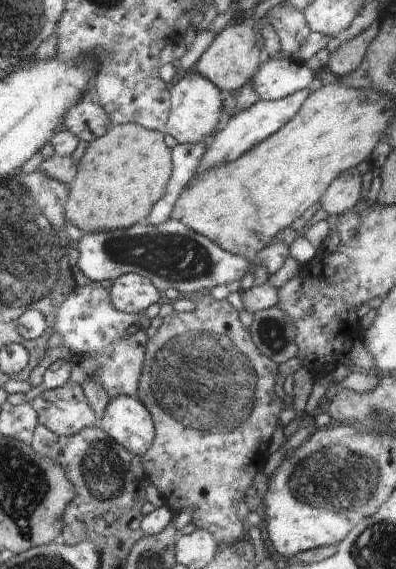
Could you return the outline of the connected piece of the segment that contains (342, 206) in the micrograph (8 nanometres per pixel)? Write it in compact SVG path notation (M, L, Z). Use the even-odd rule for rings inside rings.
M353 170L342 172L326 187L320 204L321 210L328 215L343 216L361 198L361 175Z

